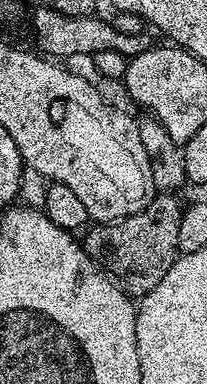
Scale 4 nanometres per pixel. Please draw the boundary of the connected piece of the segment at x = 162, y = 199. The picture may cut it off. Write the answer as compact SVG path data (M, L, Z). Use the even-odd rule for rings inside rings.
M170 193L155 194L139 215L113 225L98 225L93 228L95 231L85 232L86 256L131 297L141 297L156 289L179 254L177 234L184 207L174 199L177 198Z

